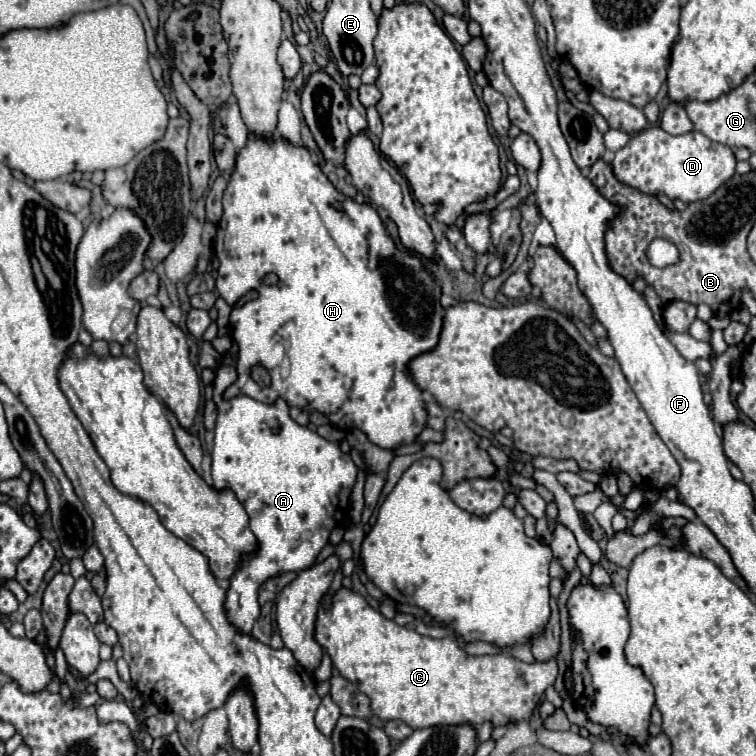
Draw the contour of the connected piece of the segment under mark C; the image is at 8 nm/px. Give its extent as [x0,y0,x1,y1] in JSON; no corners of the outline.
[316,588,556,728]

